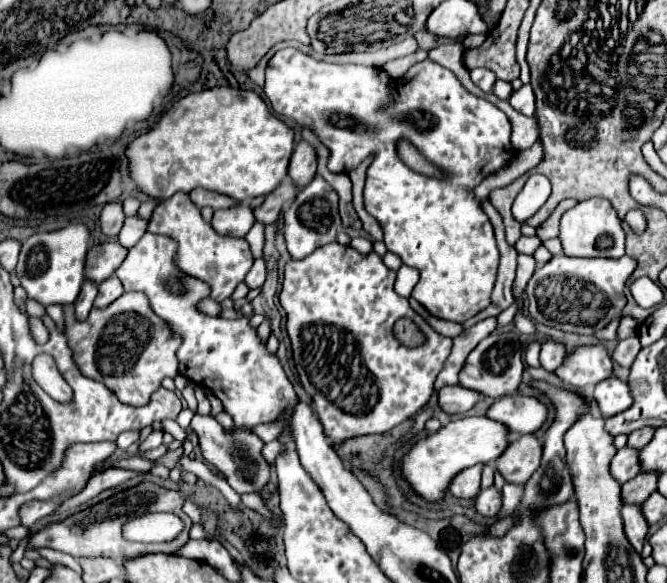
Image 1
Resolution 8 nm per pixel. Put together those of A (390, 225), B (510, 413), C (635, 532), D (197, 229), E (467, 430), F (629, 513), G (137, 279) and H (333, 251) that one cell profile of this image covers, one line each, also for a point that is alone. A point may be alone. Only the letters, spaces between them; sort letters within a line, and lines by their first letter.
A
B
C F
D
E
G
H

